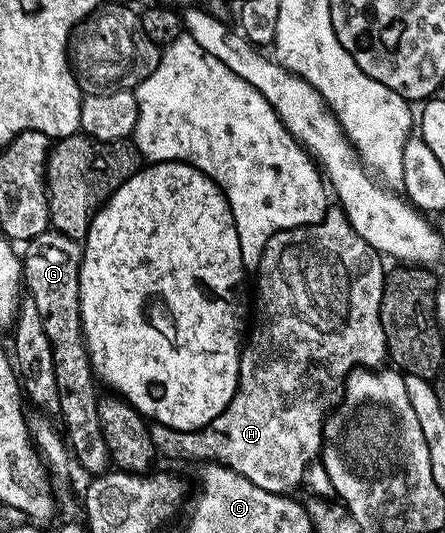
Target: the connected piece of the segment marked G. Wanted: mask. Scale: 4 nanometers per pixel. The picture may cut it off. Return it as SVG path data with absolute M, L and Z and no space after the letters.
M49 229L38 233L38 237L27 240L25 251L22 251L22 283L31 299L38 305L38 314L42 316L42 325L46 328L46 337L50 337L50 345L54 353L54 371L58 377L60 390L60 411L64 415L63 426L66 428L66 442L71 454L80 462L89 476L95 477L109 470L110 460L106 449L106 437L102 437L102 425L98 425L98 380L92 370L92 362L88 356L88 346L84 340L82 329L82 313L80 312L80 257L82 247L77 240L66 237L62 232Z

